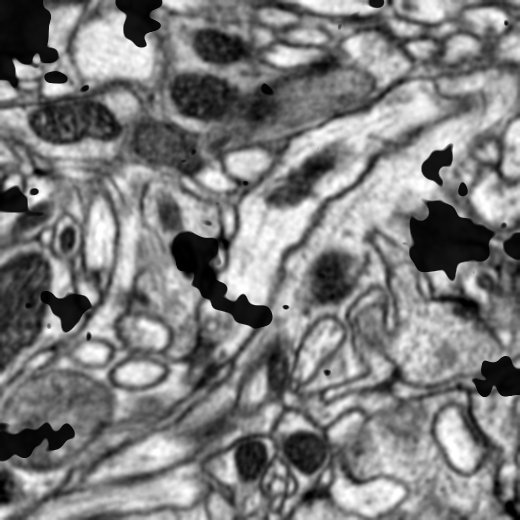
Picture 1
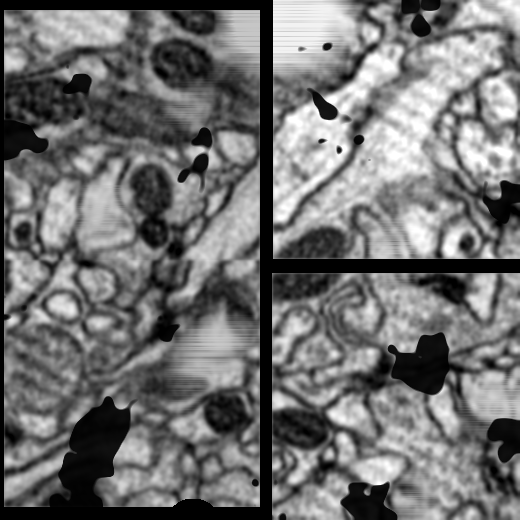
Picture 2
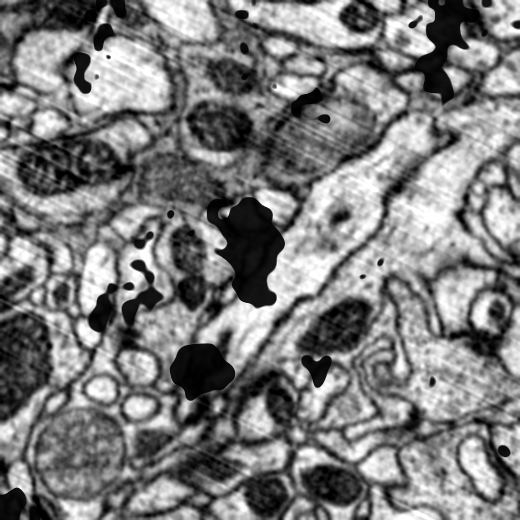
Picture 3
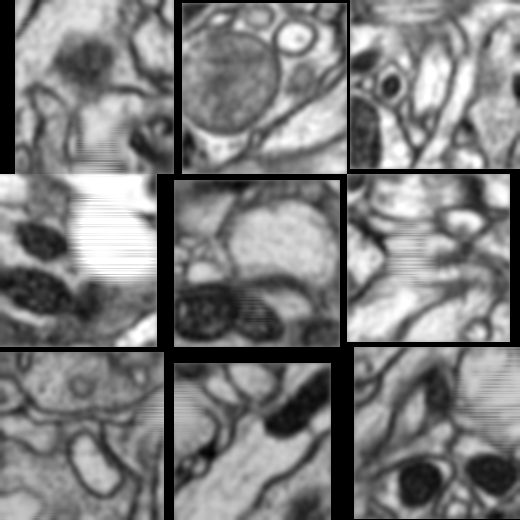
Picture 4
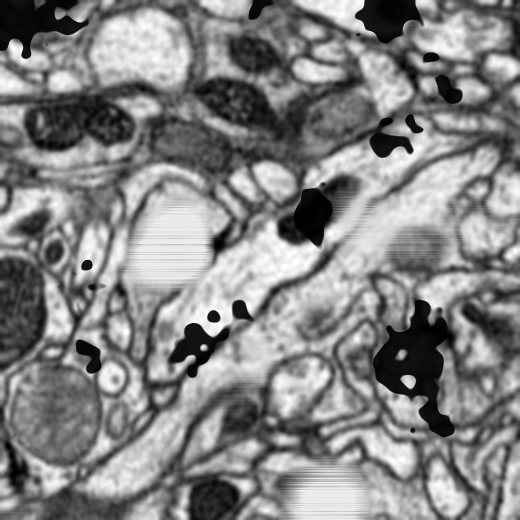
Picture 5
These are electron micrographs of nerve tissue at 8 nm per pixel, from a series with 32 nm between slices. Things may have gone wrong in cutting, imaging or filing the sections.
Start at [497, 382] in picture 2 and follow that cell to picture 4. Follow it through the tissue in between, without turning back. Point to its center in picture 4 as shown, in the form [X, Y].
[124, 442]

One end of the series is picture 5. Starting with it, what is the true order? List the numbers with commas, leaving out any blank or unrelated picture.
5, 4, 1, 3, 2

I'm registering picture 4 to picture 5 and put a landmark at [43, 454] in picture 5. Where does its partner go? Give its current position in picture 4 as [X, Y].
[209, 126]

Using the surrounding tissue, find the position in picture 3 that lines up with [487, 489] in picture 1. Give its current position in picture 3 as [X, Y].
[513, 517]

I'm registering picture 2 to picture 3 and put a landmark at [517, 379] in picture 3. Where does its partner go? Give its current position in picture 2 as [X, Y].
[485, 325]

